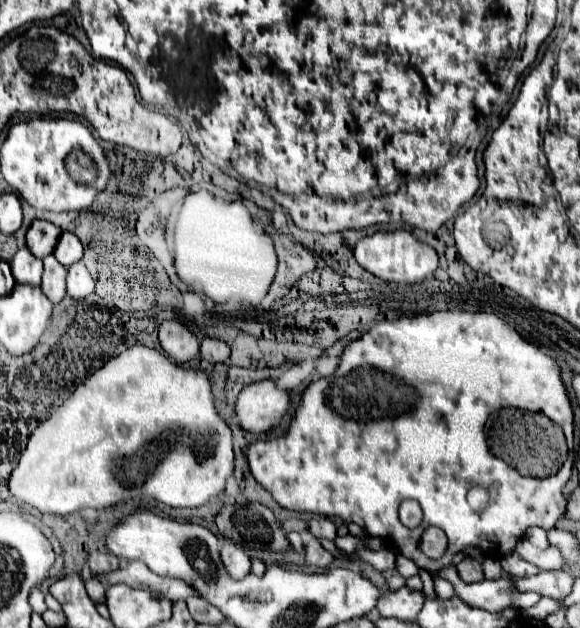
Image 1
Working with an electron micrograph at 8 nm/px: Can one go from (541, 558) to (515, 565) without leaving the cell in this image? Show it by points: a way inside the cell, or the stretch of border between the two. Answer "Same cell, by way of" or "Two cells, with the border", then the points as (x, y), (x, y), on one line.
Two cells, with the border (515, 553), (517, 553), (517, 555), (520, 555), (524, 560), (530, 562), (530, 564), (537, 566), (539, 568), (539, 571)

